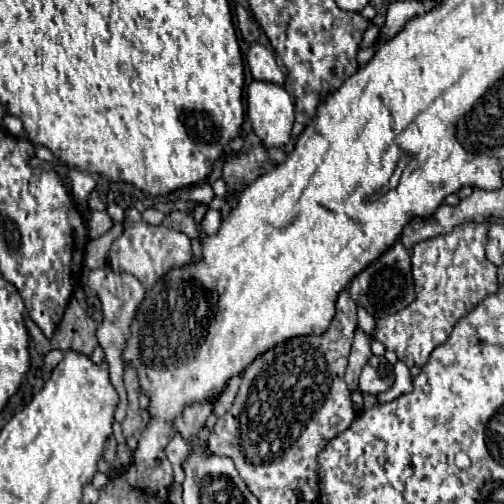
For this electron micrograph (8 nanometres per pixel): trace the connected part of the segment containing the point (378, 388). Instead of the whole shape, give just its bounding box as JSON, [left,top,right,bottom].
[360,356,394,394]

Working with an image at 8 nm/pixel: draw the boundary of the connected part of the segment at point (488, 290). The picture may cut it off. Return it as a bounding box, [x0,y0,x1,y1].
[374,222,498,368]

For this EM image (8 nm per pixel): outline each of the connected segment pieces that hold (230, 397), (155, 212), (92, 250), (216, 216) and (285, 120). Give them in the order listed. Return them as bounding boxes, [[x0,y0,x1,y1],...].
[[214,376,241,417],[142,206,165,225],[84,222,123,270],[202,210,220,234],[248,80,294,148]]

